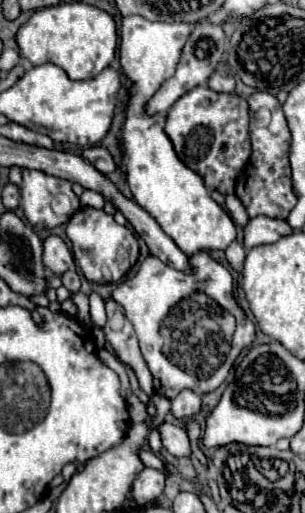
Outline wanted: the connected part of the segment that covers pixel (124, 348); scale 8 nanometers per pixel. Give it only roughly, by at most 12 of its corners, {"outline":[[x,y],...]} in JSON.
{"outline":[[131,322],[107,326],[107,338],[121,362],[129,364],[139,386],[153,396],[153,378],[137,346]]}

